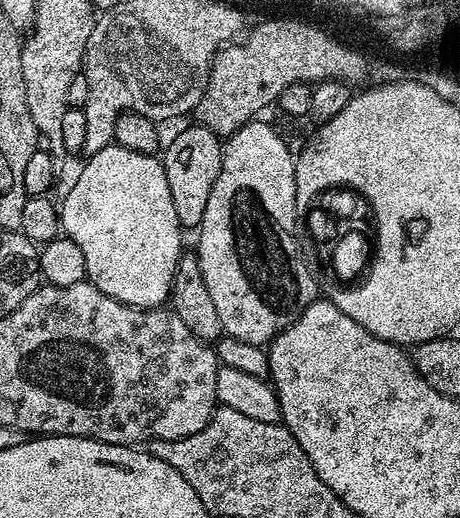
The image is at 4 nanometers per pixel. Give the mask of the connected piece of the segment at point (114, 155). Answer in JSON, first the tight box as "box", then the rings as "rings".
{"box":[61,142,184,308],"rings":[[[114,142],[90,156],[83,165],[77,186],[61,200],[61,228],[73,242],[77,242],[77,246],[81,246],[81,254],[85,254],[87,280],[102,292],[135,308],[157,308],[168,303],[177,262],[184,251],[184,233],[177,210],[173,210],[165,170],[155,156],[125,150]]]}

